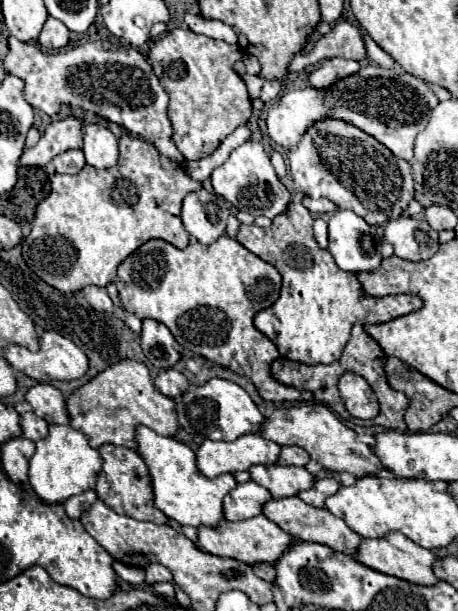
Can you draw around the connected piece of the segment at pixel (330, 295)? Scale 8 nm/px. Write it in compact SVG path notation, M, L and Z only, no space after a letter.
M292 201L284 213L272 219L268 229L256 225L240 225L236 241L248 251L274 265L282 275L282 291L278 301L254 317L254 325L280 351L282 357L318 365L320 361L338 361L342 349L356 323L376 325L422 309L422 299L416 295L370 297L362 291L362 283L354 273L336 267L328 249L320 249L312 233L314 217L302 205Z

